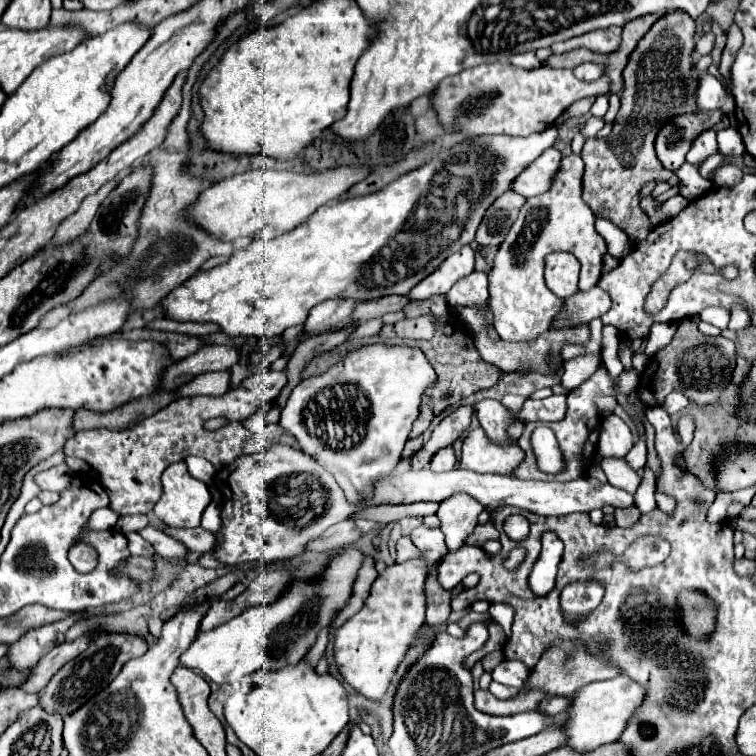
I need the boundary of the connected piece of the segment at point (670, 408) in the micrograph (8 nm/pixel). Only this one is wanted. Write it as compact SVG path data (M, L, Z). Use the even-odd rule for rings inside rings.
M674 392L674 394L668 394L668 396L666 396L662 408L664 408L668 414L678 414L678 412L684 410L688 404L690 404L690 400L688 400L684 394Z

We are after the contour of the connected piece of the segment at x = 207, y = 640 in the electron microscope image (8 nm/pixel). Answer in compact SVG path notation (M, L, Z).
M346 548L342 556L338 556L328 566L322 578L294 586L294 590L290 590L290 594L282 594L282 598L278 598L274 606L252 606L250 610L244 610L238 618L232 618L222 626L206 632L198 630L194 642L186 652L180 654L178 662L190 670L204 674L216 684L238 682L242 676L252 674L254 670L278 670L286 664L298 662L316 642L318 630L326 628L332 622L334 612L342 610L348 604L352 596L352 584L360 566L362 552L356 548Z

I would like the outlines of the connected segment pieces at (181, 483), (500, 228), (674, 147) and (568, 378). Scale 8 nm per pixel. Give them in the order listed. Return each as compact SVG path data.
M184 462L168 466L162 474L164 494L154 506L154 514L166 524L176 528L200 526L200 516L210 504L206 484L192 478Z
M506 192L498 198L484 214L484 220L476 232L476 242L480 246L500 246L518 218L520 208L524 206L526 198L516 192Z
M700 112L700 116L684 114L668 122L656 138L656 154L662 166L668 170L678 170L684 164L692 142L720 120L722 114L718 112Z
M584 354L584 356L576 356L568 362L564 362L562 386L572 390L572 388L578 388L580 384L584 384L596 372L600 360L602 358L598 354Z

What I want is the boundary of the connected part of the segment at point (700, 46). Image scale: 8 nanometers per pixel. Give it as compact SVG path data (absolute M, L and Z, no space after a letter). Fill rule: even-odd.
M708 32L708 34L704 34L704 36L700 36L700 42L696 44L696 52L700 54L700 56L704 56L704 54L710 54L712 52L712 48L714 48L714 34L712 32Z

